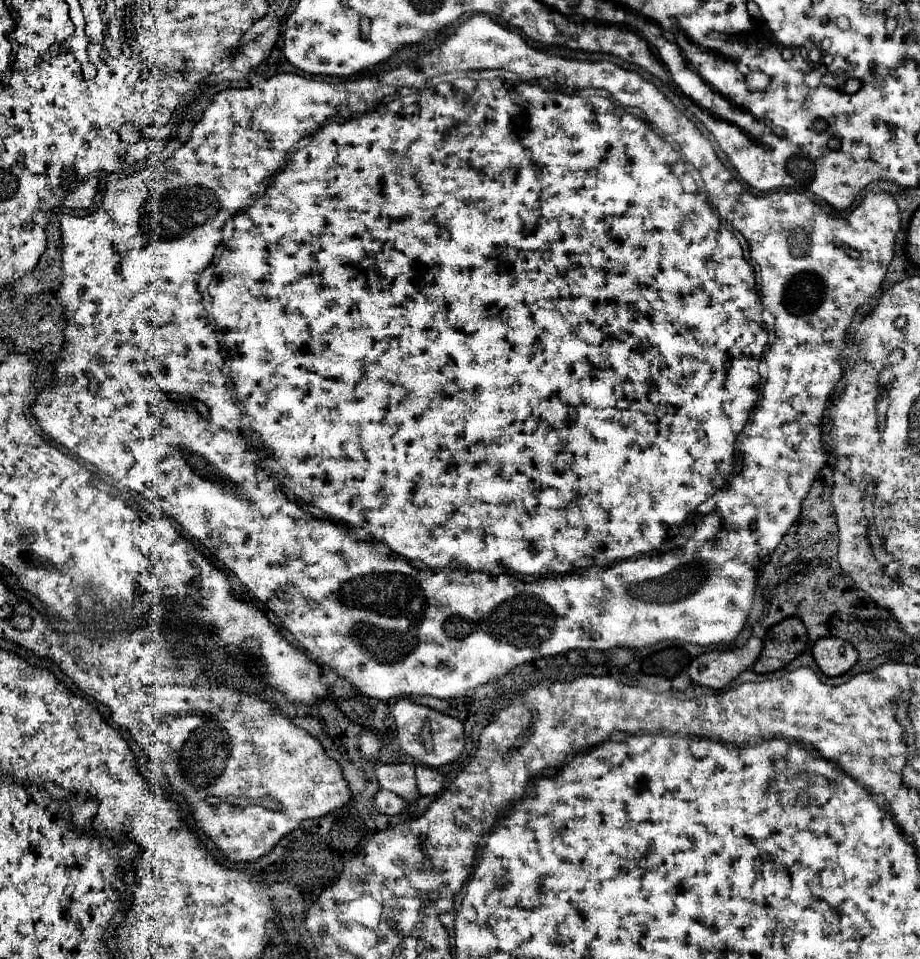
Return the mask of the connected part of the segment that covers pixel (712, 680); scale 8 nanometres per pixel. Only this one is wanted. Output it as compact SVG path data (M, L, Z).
M751 637L739 649L727 651L709 651L697 655L689 665L689 675L697 685L707 685L713 689L723 689L729 685L739 673L747 671L763 649L763 641Z

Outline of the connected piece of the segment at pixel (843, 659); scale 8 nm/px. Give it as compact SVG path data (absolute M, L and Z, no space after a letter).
M823 637L813 645L813 657L827 677L847 673L857 663L857 651L839 637Z

